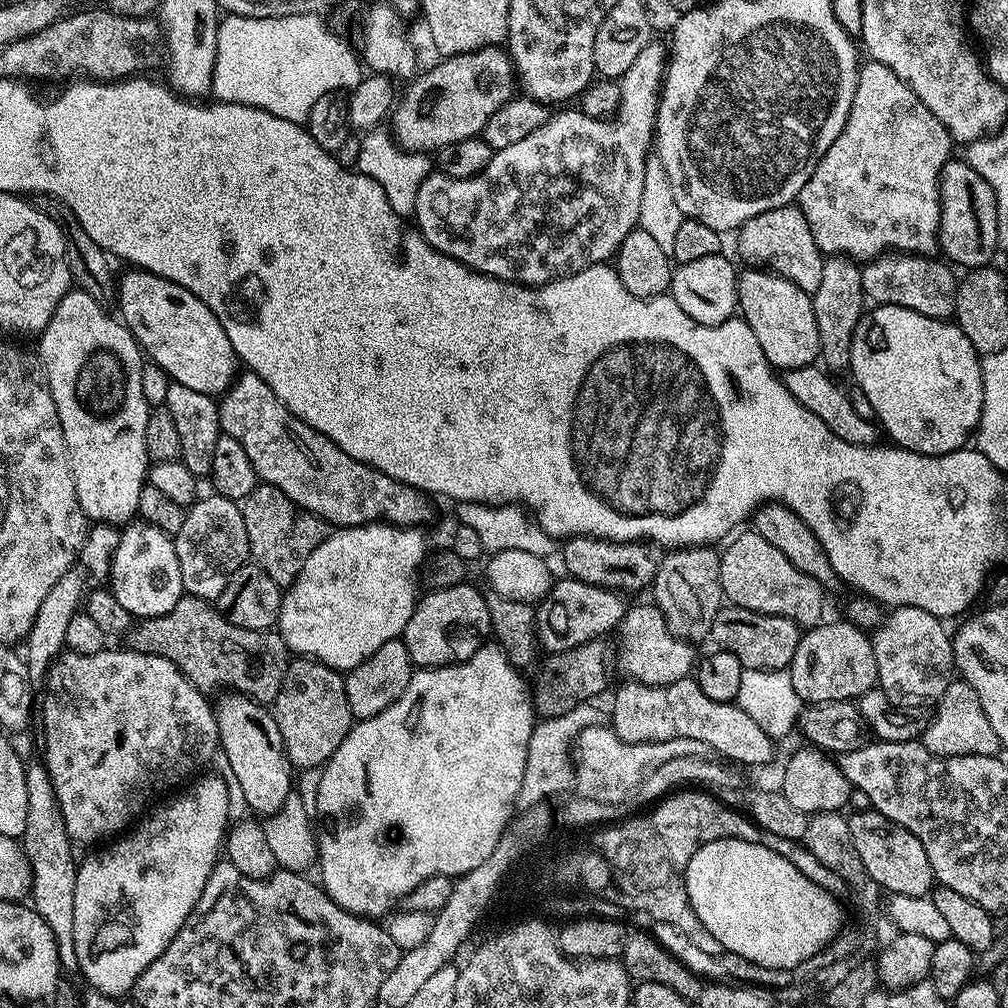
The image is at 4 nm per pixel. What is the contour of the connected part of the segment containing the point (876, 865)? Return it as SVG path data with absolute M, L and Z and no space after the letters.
M875 810L853 811L847 819L858 857L862 858L867 873L885 893L892 896L927 896L933 891L930 858L926 858L922 842L918 842L910 830Z

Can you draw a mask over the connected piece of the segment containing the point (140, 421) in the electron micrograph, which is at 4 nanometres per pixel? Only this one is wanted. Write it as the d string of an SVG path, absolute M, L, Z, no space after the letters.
M68 291L62 302L58 302L58 310L54 310L46 330L38 337L38 356L46 365L48 385L58 410L80 509L89 521L124 526L138 513L139 495L146 485L150 467L146 450L146 422L150 406L146 402L146 394L142 394L142 370L146 357L132 331L115 315L107 316L104 308L101 301L86 291Z

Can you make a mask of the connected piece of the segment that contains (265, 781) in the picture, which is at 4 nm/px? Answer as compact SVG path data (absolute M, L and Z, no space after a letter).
M226 694L215 705L216 725L220 735L219 751L226 754L239 785L247 807L253 812L276 813L285 802L287 795L294 790L292 775L294 769L278 734L278 722L263 703L250 696Z

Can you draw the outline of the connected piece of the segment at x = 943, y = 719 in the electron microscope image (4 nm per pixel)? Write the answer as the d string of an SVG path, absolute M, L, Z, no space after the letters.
M953 679L950 686L935 701L936 713L931 713L928 725L924 728L922 742L926 750L935 756L996 756L1001 751L998 734L978 702L978 694L963 680Z

